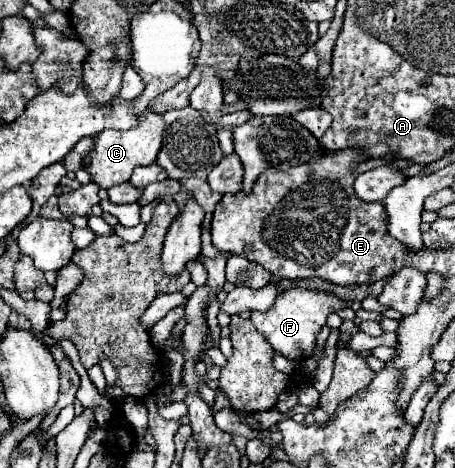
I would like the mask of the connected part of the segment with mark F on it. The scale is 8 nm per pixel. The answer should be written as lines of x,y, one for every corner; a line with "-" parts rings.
293,288
293,290
281,292
269,310
265,310
265,312
253,310
251,322
265,336
265,340
273,346
273,350
277,354
281,354
293,362
301,362
311,356
315,342
317,342
317,334
325,326
327,316
331,312
337,312
339,308
345,308
345,302
333,294
313,292
313,290
305,290
305,288

